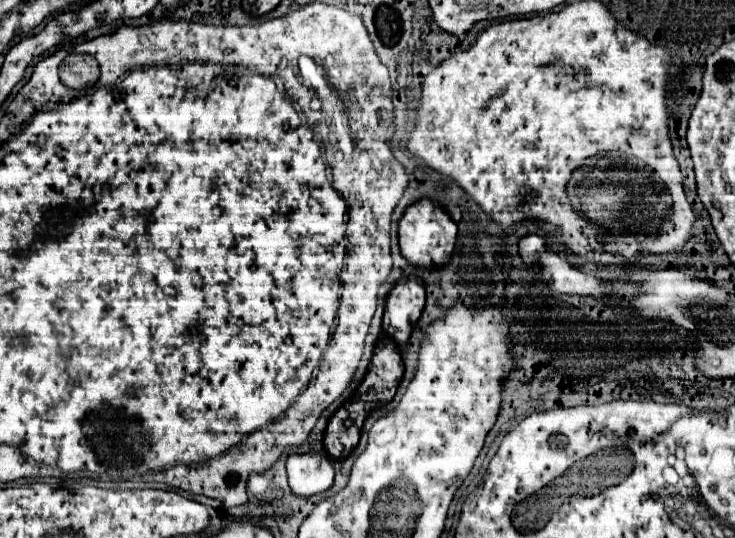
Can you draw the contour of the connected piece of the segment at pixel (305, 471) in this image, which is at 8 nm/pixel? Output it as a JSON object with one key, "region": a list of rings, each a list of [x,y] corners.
{"region":[[[326,452],[292,454],[286,460],[286,468],[290,488],[298,496],[320,494],[334,482],[334,466]]]}

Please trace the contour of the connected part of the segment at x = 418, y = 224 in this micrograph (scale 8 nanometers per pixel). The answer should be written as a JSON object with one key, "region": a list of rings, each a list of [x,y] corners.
{"region":[[[420,198],[404,210],[404,216],[398,222],[400,226],[400,250],[402,256],[418,266],[446,264],[452,256],[456,242],[456,224],[448,212],[432,198]]]}

